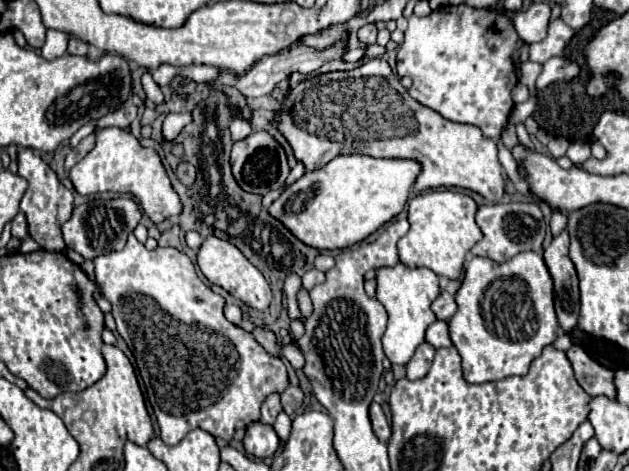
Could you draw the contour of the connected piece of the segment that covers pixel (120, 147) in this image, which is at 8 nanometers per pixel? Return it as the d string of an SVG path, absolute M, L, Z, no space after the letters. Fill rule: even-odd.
M118 127L98 129L94 149L70 169L68 177L80 195L90 195L90 193L98 193L98 191L132 193L134 199L140 203L142 211L154 223L160 223L162 219L166 219L170 215L178 215L182 209L180 199L174 193L170 179L168 179L156 151L140 147L138 139L132 133L118 129Z

